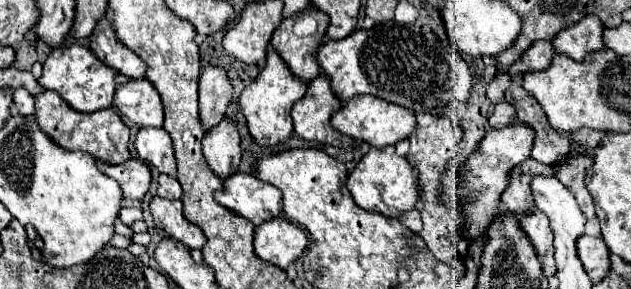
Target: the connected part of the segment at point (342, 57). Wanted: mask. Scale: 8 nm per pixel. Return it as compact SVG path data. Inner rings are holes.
M386 21L386 23L374 25L368 31L358 29L340 41L326 41L320 45L318 61L320 61L320 67L326 71L326 75L330 77L334 95L342 103L352 99L354 95L370 93L390 103L408 107L414 113L430 113L436 117L444 117L448 105L454 101L466 101L472 89L472 75L466 61L462 59L462 53L458 53L458 49L444 47L434 33L426 31L418 23L402 25L396 21Z

